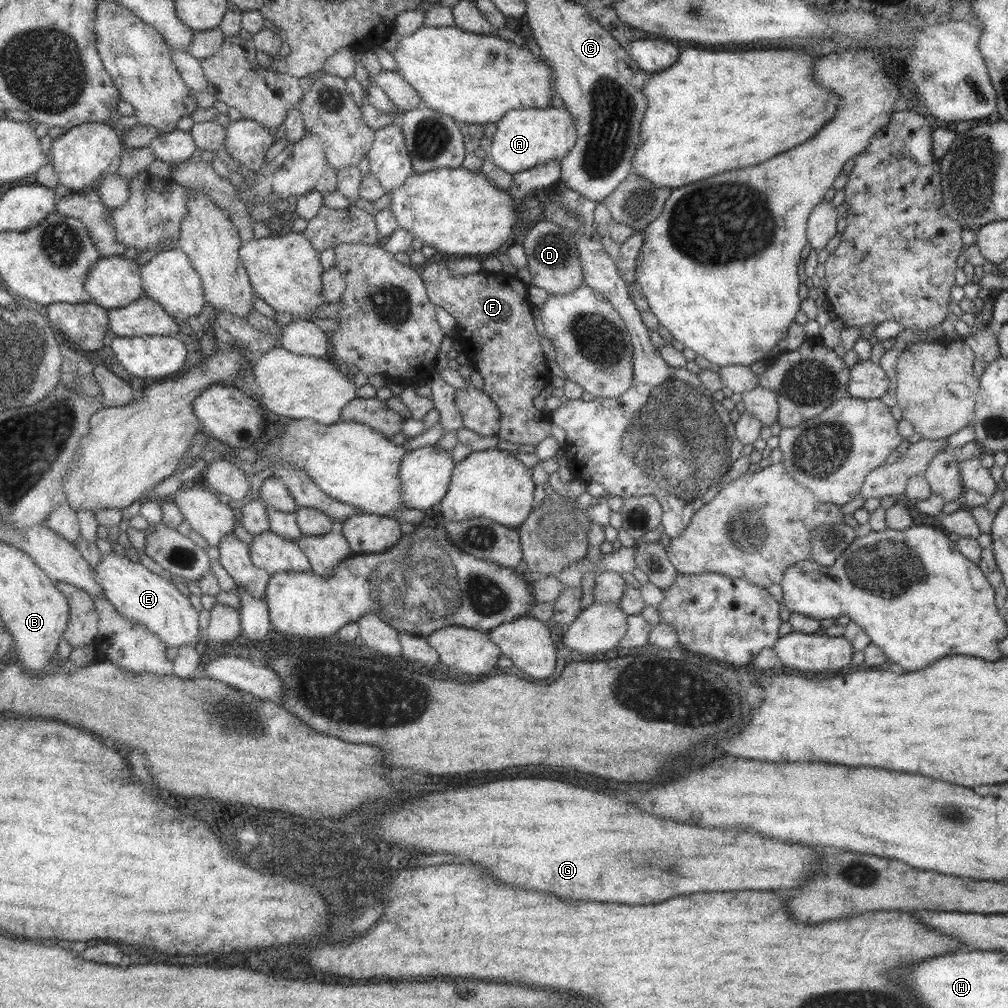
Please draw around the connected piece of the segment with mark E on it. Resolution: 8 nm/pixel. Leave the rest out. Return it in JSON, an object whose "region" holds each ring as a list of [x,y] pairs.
{"region":[[[111,550],[104,554],[101,564],[94,569],[94,577],[105,590],[109,601],[125,616],[145,624],[149,630],[161,637],[167,645],[179,648],[197,643],[197,610],[189,603],[188,596],[181,594],[169,579],[161,578],[139,562],[133,562]]]}

